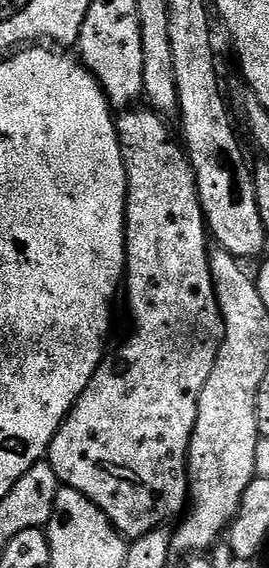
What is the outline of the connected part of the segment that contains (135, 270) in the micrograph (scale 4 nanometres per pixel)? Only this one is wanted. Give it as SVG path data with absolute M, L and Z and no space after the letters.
M125 109L125 110L122 110L122 111L121 111L121 112L120 112L120 114L118 114L118 115L117 115L117 116L116 116L116 119L115 119L115 122L116 122L116 125L117 125L117 136L118 136L118 137L119 137L119 145L120 145L120 146L121 146L121 152L122 152L122 153L123 153L123 161L124 161L124 162L125 162L125 168L126 168L126 169L127 169L127 181L128 181L128 182L129 182L129 192L128 192L128 193L127 193L127 197L126 197L126 198L125 198L125 277L124 277L124 280L123 280L123 295L124 295L124 298L125 298L125 295L126 295L126 297L127 297L127 298L129 298L129 315L130 315L130 317L131 317L131 318L133 318L133 332L131 332L131 333L130 333L130 335L129 335L129 336L127 336L127 337L126 337L126 339L125 339L125 344L123 344L123 345L122 345L122 347L121 347L121 348L119 348L119 349L118 349L118 351L117 351L117 352L115 352L115 353L114 353L114 355L113 355L113 352L112 352L112 353L109 353L109 354L106 354L106 356L105 356L105 358L104 358L104 359L102 359L102 361L101 361L101 364L100 364L100 365L99 365L99 369L95 369L95 377L91 377L91 381L90 381L90 382L89 382L89 384L88 384L88 385L87 385L87 389L83 389L83 393L82 393L82 394L81 394L81 396L80 396L80 397L79 397L79 401L75 401L75 405L74 405L74 406L73 406L73 407L72 407L72 408L71 408L71 409L70 409L70 410L69 410L69 415L68 415L68 417L67 417L67 418L65 418L65 419L64 419L64 421L62 421L62 422L61 422L61 428L60 428L60 429L59 429L59 430L58 430L58 431L57 431L57 432L56 432L56 433L55 433L55 437L54 437L54 438L53 438L53 440L52 440L52 441L51 441L51 445L50 445L50 446L49 446L49 449L48 449L48 452L47 452L47 460L48 460L48 462L49 462L49 464L50 464L50 465L51 465L51 469L53 469L53 470L54 470L54 471L55 471L55 473L56 473L56 474L57 474L57 477L58 477L58 481L59 481L59 483L60 483L60 484L61 484L61 485L64 485L64 486L66 486L66 487L70 487L70 488L71 488L71 489L75 489L75 490L76 490L76 491L78 491L78 492L79 492L79 493L83 493L83 497L87 497L87 498L88 498L88 499L89 499L89 500L90 500L90 501L91 501L91 502L92 502L92 503L94 503L94 504L95 504L95 505L99 505L99 509L103 509L103 513L107 513L107 517L108 517L108 518L109 518L109 520L110 520L110 521L111 521L111 525L112 525L112 526L113 526L113 528L114 528L114 529L115 529L115 530L117 530L117 531L118 531L118 532L119 532L119 534L120 534L120 535L121 535L121 536L122 536L122 537L124 537L124 538L125 538L125 539L126 539L126 540L129 540L129 541L132 541L132 540L134 540L134 539L138 539L138 538L139 538L139 537L143 537L143 536L144 536L144 535L146 535L146 534L147 534L147 533L151 533L151 529L155 529L155 528L156 528L156 527L164 527L164 526L166 526L166 524L168 524L168 523L169 523L169 522L170 522L170 521L169 521L169 520L168 520L168 519L173 519L173 518L174 518L174 519L173 519L173 520L176 520L176 519L177 519L177 518L178 518L178 516L180 516L180 515L181 515L181 514L182 514L182 512L184 512L184 511L185 511L185 510L186 510L186 507L187 507L187 500L188 500L188 499L189 499L189 446L190 446L190 445L191 445L191 437L192 437L192 436L193 436L193 430L194 430L194 429L195 429L195 421L196 421L196 420L197 420L197 414L198 414L198 413L199 413L199 397L203 397L203 385L207 385L207 377L211 377L211 369L212 369L212 368L213 368L213 366L214 366L214 365L215 365L215 357L216 357L216 356L217 356L217 351L218 351L218 350L219 350L219 348L220 348L220 347L221 347L221 338L223 338L223 336L224 336L224 335L225 335L225 326L224 326L224 325L223 325L223 321L222 321L222 320L221 320L221 314L220 314L220 313L219 313L219 309L218 309L218 308L217 308L217 298L216 298L216 297L215 297L215 291L214 291L214 289L213 289L213 282L212 282L212 281L211 281L211 265L210 265L210 264L209 264L209 253L210 253L210 250L211 250L211 236L210 236L210 234L209 234L209 232L208 232L208 230L207 230L207 228L206 228L206 226L205 226L205 214L204 214L204 213L203 213L203 209L202 209L202 208L201 208L201 202L200 202L200 201L199 201L199 193L198 193L198 192L197 192L197 182L196 182L196 181L195 181L195 177L194 177L194 176L193 176L193 173L192 173L192 170L191 170L191 168L190 168L190 166L189 166L189 160L188 160L188 158L187 158L187 156L186 156L186 154L185 154L185 152L184 152L184 150L182 150L182 148L181 148L181 147L180 147L180 146L179 146L179 143L178 143L178 140L177 140L177 139L176 139L176 138L175 138L175 135L174 135L174 139L175 139L175 140L173 140L173 135L172 135L172 133L171 133L171 132L169 132L169 127L168 127L168 125L167 125L167 124L165 124L165 123L168 123L168 122L166 122L166 120L165 120L165 119L164 119L164 118L162 118L162 116L160 116L160 115L158 115L158 114L157 114L157 112L156 112L156 111L154 111L154 110L152 110L152 109L144 109L144 110L145 110L145 111L137 111L137 110L138 110L138 109Z

